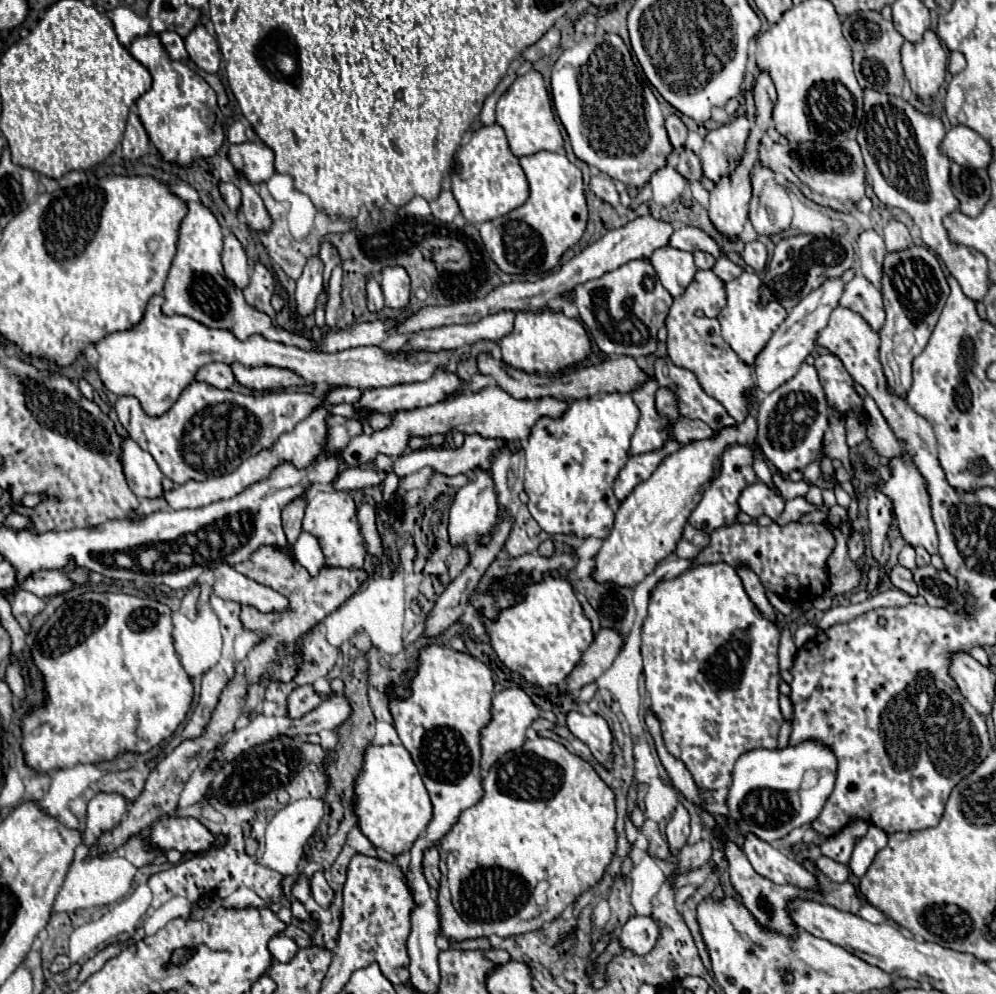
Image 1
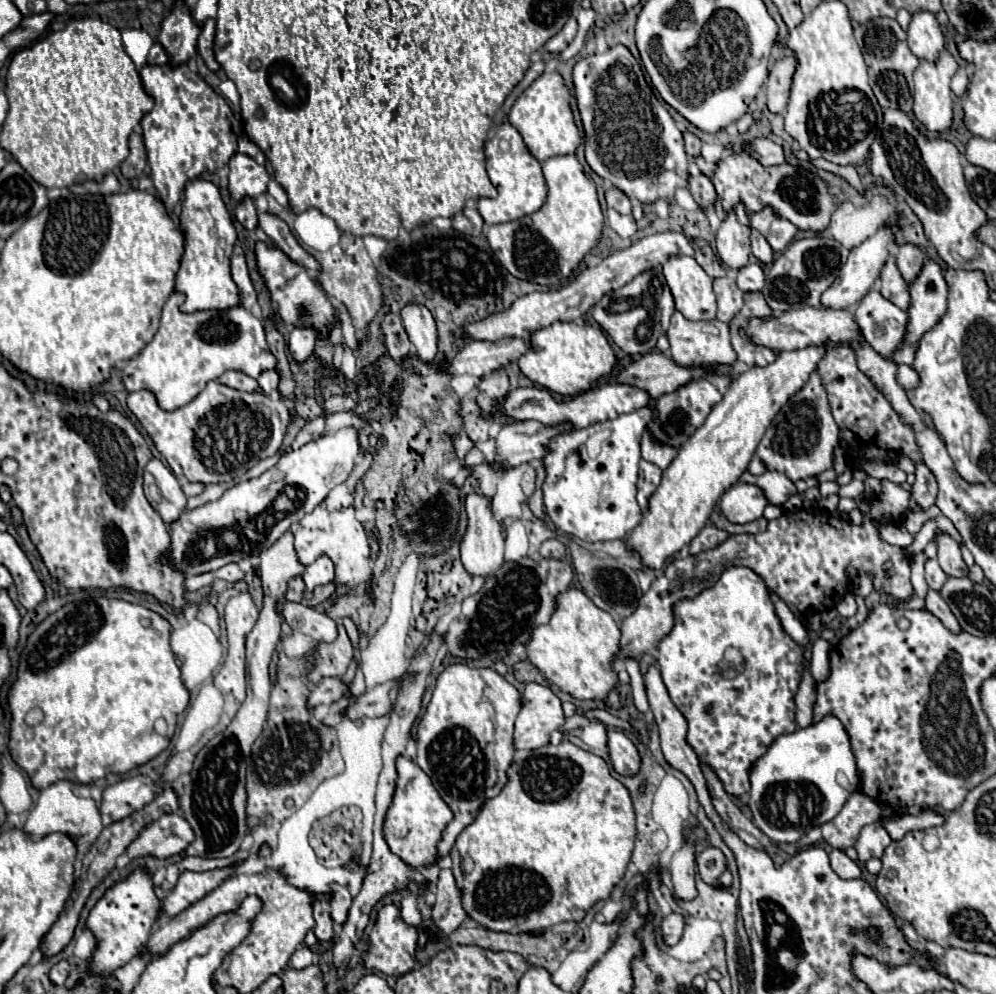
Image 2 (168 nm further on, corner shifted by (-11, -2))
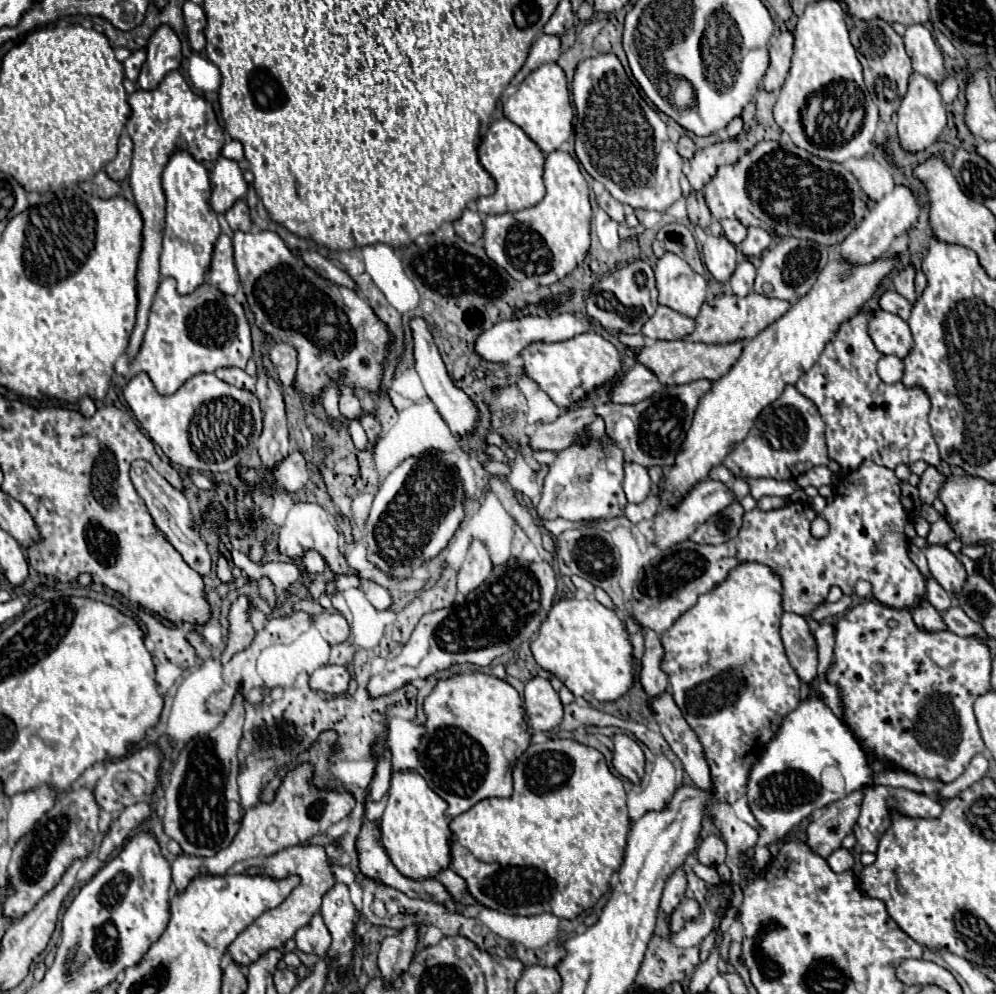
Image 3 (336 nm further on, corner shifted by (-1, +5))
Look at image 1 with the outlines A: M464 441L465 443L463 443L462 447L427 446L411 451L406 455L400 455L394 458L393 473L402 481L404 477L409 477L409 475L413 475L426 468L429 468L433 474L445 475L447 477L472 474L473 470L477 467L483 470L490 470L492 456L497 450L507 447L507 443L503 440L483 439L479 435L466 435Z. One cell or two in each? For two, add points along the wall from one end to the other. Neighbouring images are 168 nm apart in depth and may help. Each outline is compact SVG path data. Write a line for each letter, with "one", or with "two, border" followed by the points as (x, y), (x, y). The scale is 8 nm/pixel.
A: one

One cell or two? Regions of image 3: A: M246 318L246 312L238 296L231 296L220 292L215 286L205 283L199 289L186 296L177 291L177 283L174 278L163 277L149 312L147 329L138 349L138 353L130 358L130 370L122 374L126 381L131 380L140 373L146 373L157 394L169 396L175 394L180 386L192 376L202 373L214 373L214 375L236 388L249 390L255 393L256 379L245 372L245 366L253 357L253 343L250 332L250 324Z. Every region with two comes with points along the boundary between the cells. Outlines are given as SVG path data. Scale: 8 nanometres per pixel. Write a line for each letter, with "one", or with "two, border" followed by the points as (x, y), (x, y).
A: two, border (244, 369), (235, 366), (222, 366), (218, 367), (214, 372)

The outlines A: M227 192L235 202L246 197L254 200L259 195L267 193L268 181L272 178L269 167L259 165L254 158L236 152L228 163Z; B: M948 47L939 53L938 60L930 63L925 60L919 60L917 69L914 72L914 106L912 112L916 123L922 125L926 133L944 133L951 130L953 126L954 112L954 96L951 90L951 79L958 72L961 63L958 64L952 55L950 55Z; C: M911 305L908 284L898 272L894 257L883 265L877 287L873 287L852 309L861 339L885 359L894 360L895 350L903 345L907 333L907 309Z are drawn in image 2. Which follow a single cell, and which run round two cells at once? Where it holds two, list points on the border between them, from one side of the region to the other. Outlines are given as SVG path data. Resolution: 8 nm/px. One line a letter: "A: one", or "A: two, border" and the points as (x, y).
A: one
B: one
C: two, border (877, 286), (879, 292), (885, 298), (906, 312)

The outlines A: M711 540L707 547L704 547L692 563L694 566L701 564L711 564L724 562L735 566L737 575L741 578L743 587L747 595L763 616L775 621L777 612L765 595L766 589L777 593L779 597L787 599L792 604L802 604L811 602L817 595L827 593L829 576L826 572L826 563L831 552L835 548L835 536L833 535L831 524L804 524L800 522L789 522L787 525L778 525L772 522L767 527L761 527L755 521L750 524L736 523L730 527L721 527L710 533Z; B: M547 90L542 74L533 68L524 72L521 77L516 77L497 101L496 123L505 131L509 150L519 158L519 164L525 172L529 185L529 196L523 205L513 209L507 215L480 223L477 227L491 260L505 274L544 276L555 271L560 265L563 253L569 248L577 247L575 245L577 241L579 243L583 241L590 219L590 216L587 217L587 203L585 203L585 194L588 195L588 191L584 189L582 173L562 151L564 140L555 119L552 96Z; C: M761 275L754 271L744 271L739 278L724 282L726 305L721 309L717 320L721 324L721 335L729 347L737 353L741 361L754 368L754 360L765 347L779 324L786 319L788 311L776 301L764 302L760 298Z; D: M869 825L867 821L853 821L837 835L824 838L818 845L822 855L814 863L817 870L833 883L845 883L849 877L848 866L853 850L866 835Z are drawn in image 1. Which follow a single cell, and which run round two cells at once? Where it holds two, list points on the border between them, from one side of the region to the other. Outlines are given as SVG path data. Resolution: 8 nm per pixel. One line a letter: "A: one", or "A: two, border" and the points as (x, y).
A: two, border (736, 568), (739, 565), (748, 566), (758, 577), (765, 589)
B: two, border (561, 151), (538, 150), (519, 158)
C: one
D: two, border (822, 854), (835, 860), (847, 866)

